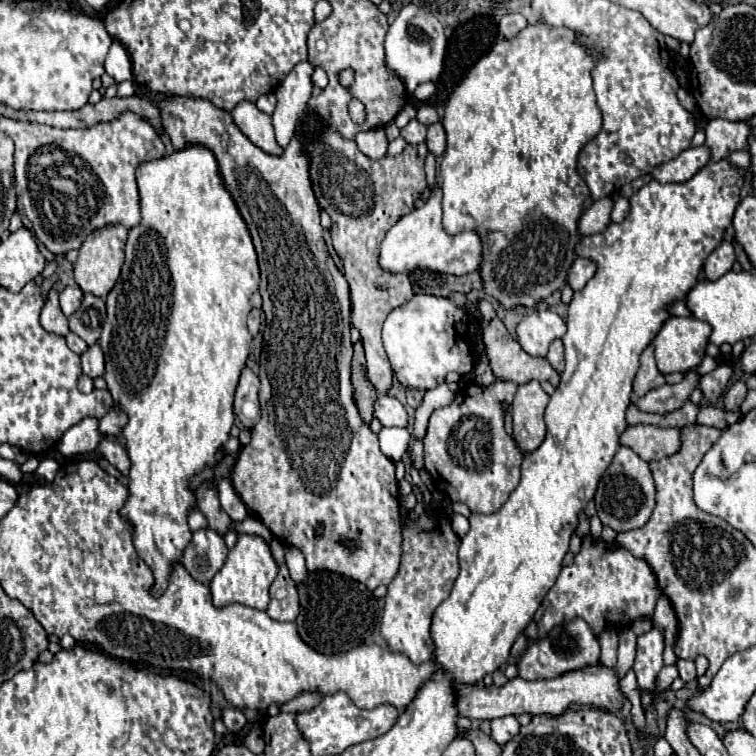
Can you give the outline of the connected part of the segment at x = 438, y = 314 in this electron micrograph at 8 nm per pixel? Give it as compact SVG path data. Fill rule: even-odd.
M415 295L405 305L393 309L383 323L383 345L399 383L409 389L429 391L445 383L449 371L467 375L475 363L467 335L469 319L469 307L433 295Z

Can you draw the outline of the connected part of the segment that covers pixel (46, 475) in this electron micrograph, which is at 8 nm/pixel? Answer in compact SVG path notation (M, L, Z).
M41 459L39 467L35 469L35 475L41 477L43 481L51 483L53 477L55 477L55 473L57 473L57 469L59 469L59 463L55 459Z

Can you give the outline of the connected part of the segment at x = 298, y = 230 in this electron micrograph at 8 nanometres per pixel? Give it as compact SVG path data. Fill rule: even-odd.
M165 95L163 99L157 101L157 107L161 111L161 123L165 133L169 135L171 143L175 149L185 147L187 143L199 143L209 147L219 163L219 171L221 177L227 185L227 189L231 191L239 213L243 215L249 233L253 237L255 243L255 251L259 257L259 267L261 267L261 285L259 285L259 293L263 297L263 313L267 319L267 327L263 331L263 353L261 353L261 371L259 371L259 379L261 379L261 391L259 391L259 399L261 399L261 421L259 425L255 425L251 429L251 443L245 445L239 451L233 475L231 475L231 483L235 493L241 497L241 501L247 505L247 509L251 513L257 513L261 523L269 527L269 531L283 539L285 543L297 547L305 559L307 559L307 569L327 569L327 571L335 571L341 573L345 577L351 577L355 581L361 581L369 591L373 591L379 585L389 585L389 581L397 575L399 563L401 563L401 515L399 515L399 487L397 487L397 479L395 479L395 465L393 461L389 461L381 451L379 451L379 441L377 435L371 431L369 425L365 425L361 421L359 409L353 401L353 383L351 383L351 355L353 355L353 345L349 339L349 329L351 329L351 303L349 303L349 285L343 277L343 273L335 267L335 263L331 263L329 251L325 247L323 241L323 229L319 225L319 205L315 201L313 189L311 189L311 181L309 181L309 157L303 155L301 151L301 127L297 126L295 137L291 139L291 143L287 145L285 153L281 157L273 157L263 153L261 149L257 149L233 123L233 117L215 107L211 101L205 101L201 97L177 97L177 95ZM345 541L355 541L357 547L349 549L345 545Z

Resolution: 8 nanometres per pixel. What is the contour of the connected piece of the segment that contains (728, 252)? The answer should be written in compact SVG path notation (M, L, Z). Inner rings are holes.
M723 241L707 259L703 265L703 273L709 281L717 281L717 277L723 277L731 271L735 263L735 251L729 241Z

